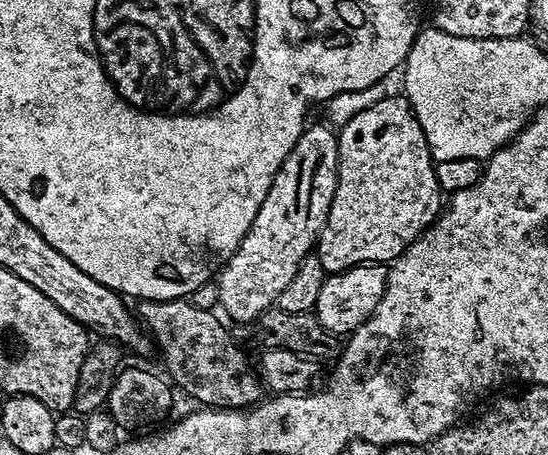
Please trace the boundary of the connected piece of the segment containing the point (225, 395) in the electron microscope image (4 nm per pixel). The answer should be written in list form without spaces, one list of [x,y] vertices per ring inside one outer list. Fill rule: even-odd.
[[[190,300],[177,301],[139,301],[137,305],[137,317],[145,326],[150,340],[159,348],[163,356],[163,365],[166,376],[176,386],[179,385],[192,397],[199,401],[200,406],[213,409],[250,409],[252,405],[258,405],[265,397],[265,386],[259,379],[258,372],[247,370],[247,361],[243,358],[244,346],[231,338],[231,333],[215,318],[216,314],[209,309],[202,309],[192,305]]]

